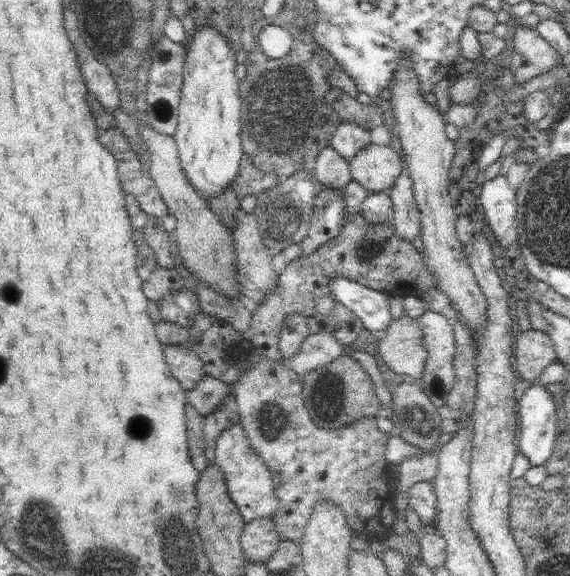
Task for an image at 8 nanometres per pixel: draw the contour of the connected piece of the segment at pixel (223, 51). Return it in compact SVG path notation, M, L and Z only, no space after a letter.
M200 26L194 28L184 58L178 126L172 140L178 148L178 160L188 182L202 198L212 198L220 196L230 182L236 182L240 158L244 154L240 144L240 80L234 76L236 52L230 50L216 28Z

